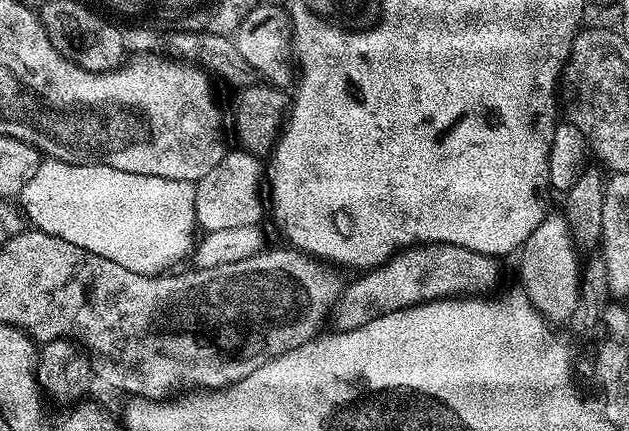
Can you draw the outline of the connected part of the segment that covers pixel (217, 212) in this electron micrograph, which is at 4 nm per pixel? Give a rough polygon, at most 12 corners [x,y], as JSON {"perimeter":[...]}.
{"perimeter":[[229,150],[195,182],[205,231],[257,225],[261,158]]}

